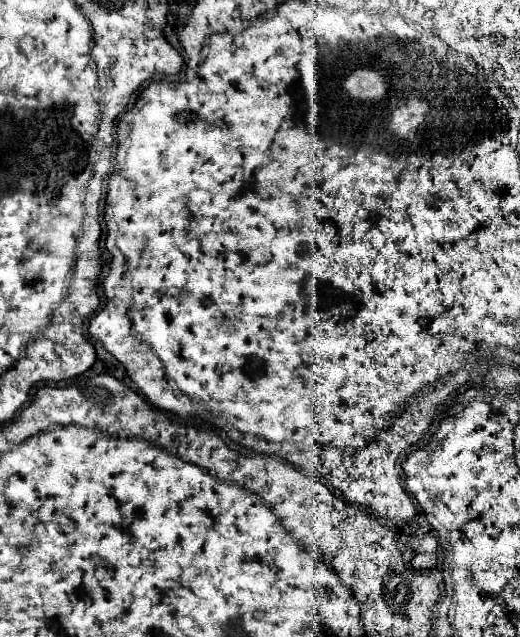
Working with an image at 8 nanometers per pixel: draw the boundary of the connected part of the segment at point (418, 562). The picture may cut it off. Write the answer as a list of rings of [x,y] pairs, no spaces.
[[[417,554],[411,564],[415,570],[433,570],[437,564],[437,554]]]

